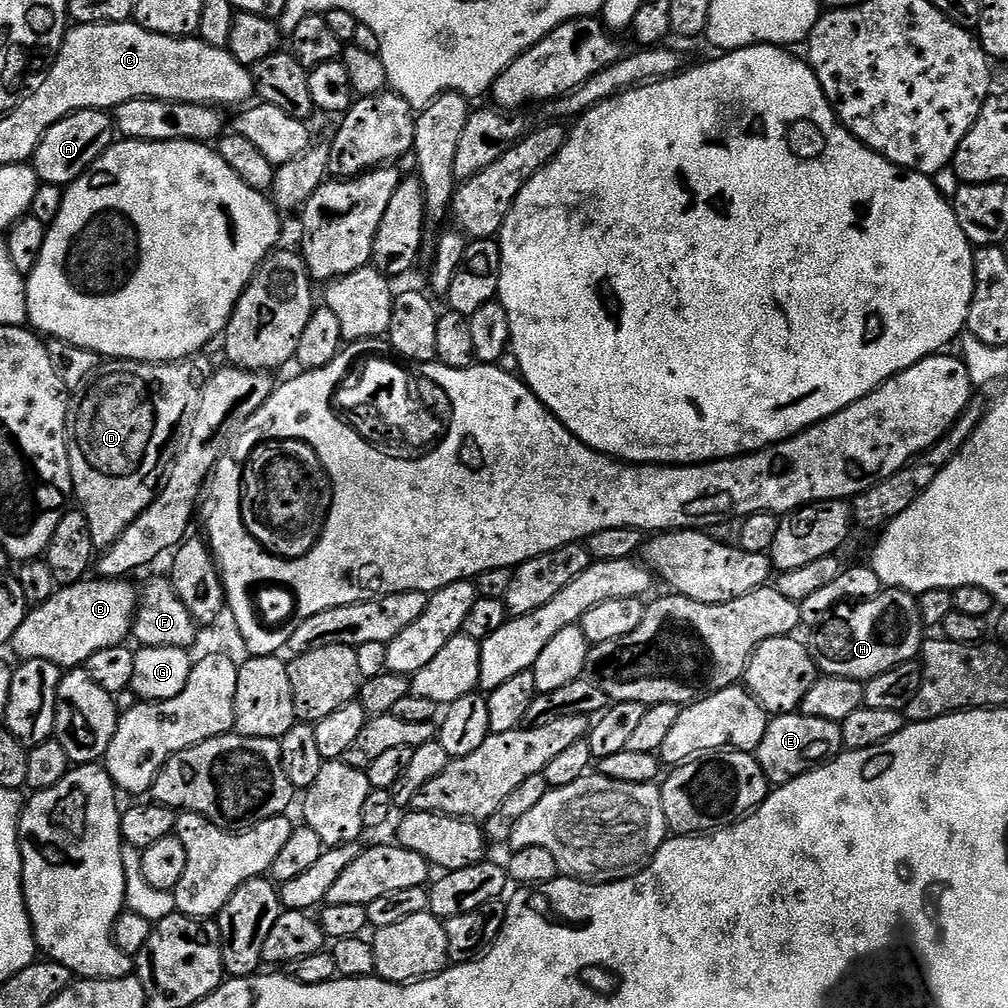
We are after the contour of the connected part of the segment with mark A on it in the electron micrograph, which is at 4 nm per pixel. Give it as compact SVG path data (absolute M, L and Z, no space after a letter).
M87 108L81 112L75 112L72 116L62 118L62 122L50 126L50 130L46 130L30 164L35 168L40 182L67 186L87 172L92 167L92 163L105 150L111 148L117 139L118 133L113 117L107 111Z

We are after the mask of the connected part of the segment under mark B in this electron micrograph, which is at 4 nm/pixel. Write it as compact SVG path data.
M85 578L79 584L61 587L45 604L33 607L22 626L18 626L11 651L16 651L21 661L45 660L54 662L61 670L71 670L87 665L88 659L100 650L124 644L132 636L136 619L137 585L135 588L124 578L95 579Z

